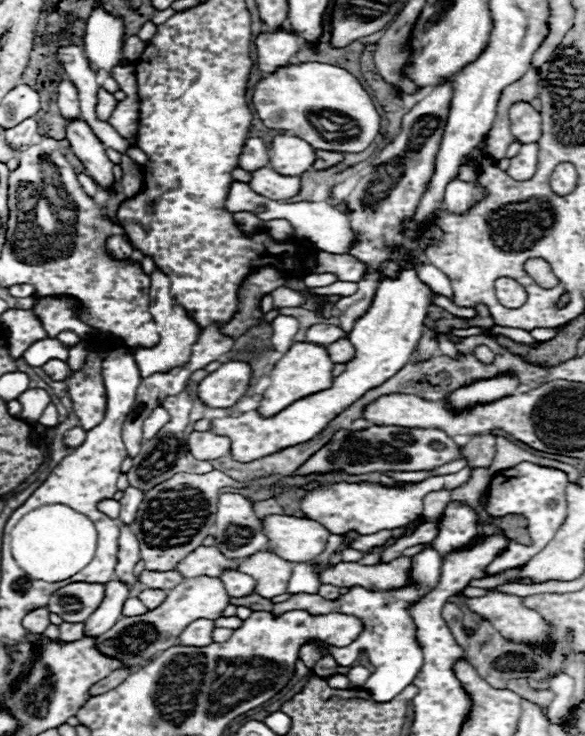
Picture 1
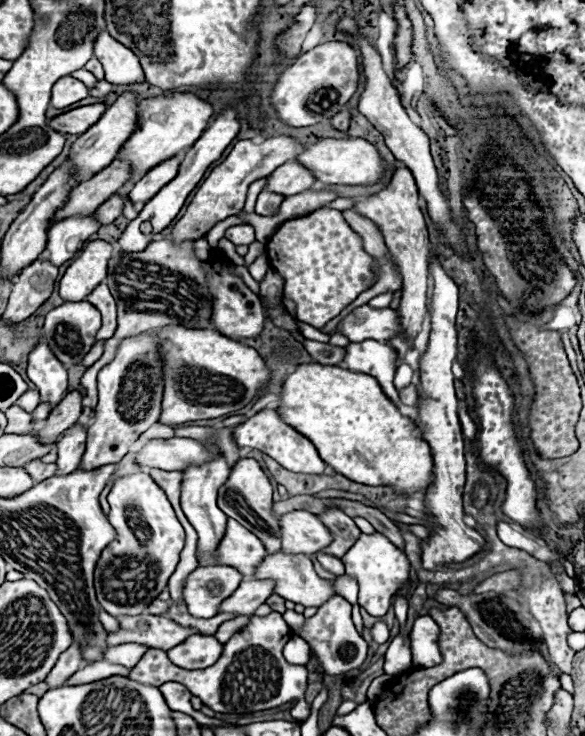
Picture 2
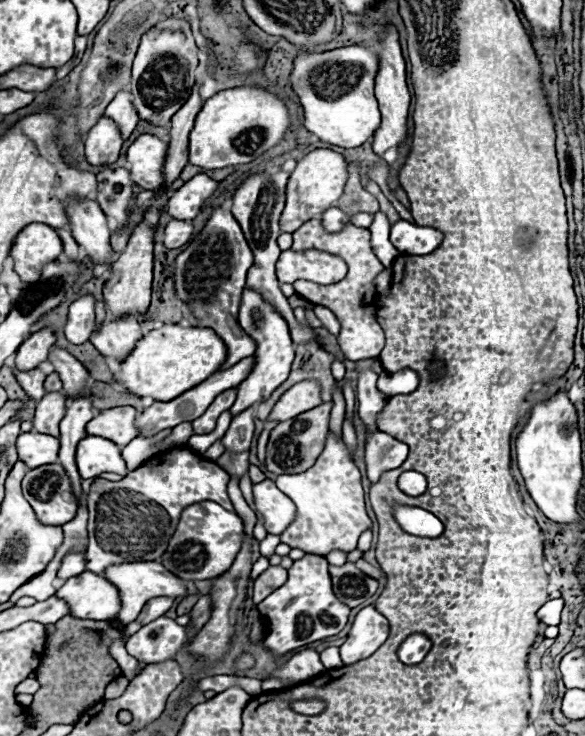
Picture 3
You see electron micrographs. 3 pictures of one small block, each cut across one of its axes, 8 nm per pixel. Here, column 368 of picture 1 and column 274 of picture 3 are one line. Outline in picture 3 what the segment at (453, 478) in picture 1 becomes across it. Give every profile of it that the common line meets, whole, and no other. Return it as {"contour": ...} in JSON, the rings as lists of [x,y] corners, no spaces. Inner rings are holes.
{"contour":[[[272,480],[254,484],[254,504],[256,510],[264,516],[264,528],[270,534],[282,534],[296,514],[294,502],[282,494]]]}

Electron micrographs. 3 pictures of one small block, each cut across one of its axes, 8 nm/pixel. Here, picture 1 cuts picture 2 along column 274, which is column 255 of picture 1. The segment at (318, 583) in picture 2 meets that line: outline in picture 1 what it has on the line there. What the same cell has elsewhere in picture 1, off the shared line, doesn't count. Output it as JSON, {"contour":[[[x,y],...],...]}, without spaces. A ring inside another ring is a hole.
{"contour":[[[256,552],[240,560],[238,570],[246,572],[256,580],[254,592],[258,596],[274,598],[286,592],[286,586],[292,574],[292,562],[286,562],[280,556],[274,556],[270,552]]]}

